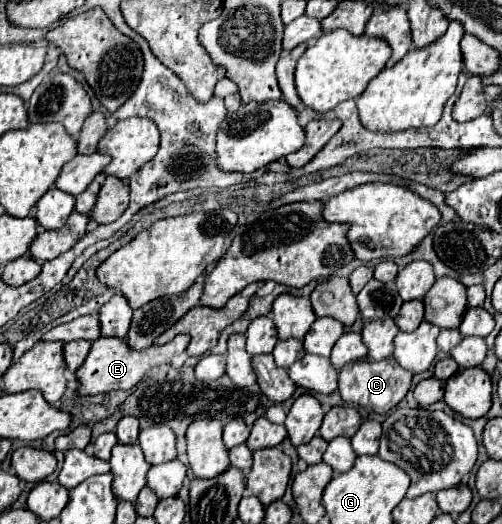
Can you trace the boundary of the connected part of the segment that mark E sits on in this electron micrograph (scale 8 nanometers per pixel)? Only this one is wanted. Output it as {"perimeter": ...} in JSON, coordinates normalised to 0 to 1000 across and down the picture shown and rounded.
{"perimeter":[[[349,641],[341,653],[325,656],[325,660],[301,660],[285,672],[269,672],[261,664],[253,664],[249,649],[229,649],[229,645],[193,645],[177,668],[177,679],[169,683],[169,691],[161,695],[161,702],[149,710],[153,725],[157,725],[157,740],[153,752],[157,756],[185,756],[185,752],[209,752],[221,744],[257,744],[265,740],[305,698],[329,695],[337,683],[345,683],[349,676],[369,672],[376,656],[376,641]]]}

